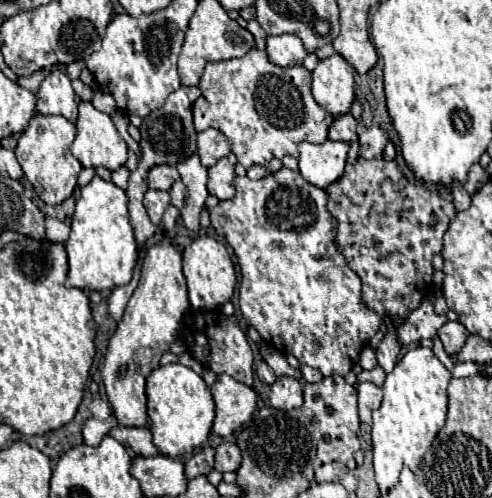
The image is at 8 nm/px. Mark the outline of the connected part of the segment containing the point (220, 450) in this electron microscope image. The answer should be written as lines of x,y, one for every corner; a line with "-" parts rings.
223,442
215,450
215,470
219,472
235,472
241,464
241,450
237,444

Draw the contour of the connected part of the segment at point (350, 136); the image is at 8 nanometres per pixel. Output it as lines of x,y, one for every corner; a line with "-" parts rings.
343,114
335,118
335,122
329,128
329,140
333,142
357,142
357,122
351,114

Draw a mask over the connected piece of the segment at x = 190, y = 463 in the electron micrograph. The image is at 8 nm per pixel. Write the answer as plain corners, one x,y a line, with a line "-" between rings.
191,458
185,462
185,476
187,478
195,478
199,474
207,474
209,470
205,466
199,466
199,460
197,458

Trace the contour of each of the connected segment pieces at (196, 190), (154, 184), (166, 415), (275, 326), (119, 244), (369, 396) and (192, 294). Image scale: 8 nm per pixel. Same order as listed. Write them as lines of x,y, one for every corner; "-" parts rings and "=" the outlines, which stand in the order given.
193,154
185,162
177,166
181,180
187,188
185,204
181,208
181,222
187,230
197,232
199,230
199,214
205,206
205,200
209,196
207,192
207,168
199,162
199,156
=
153,166
149,170
149,176
147,176
147,182
149,182
149,188
153,190
169,190
171,184
179,178
177,170
173,166
=
175,362
155,368
147,378
147,414
153,442
161,454
169,458
189,456
201,446
211,432
215,418
215,402
209,386
191,368
=
281,168
263,178
235,178
237,194
231,200
209,208
211,224
233,248
239,262
239,308
243,318
257,328
271,348
283,354
293,354
301,364
317,368
323,376
347,376
359,362
359,354
377,334
383,316
363,304
361,280
349,268
341,250
335,244
337,222
327,210
327,192
309,182
297,184
297,174
=
95,176
81,188
65,248
69,256
67,288
101,292
129,284
137,260
137,240
127,214
127,196
119,186
=
361,382
357,392
359,392
359,404
357,404
359,418
363,424
371,424
371,412
381,406
381,398
383,398
381,388
375,386
373,382
=
197,236
191,246
183,250
183,276
187,278
187,288
189,288
189,300
191,308
195,310
217,310
225,302
231,300
233,290
235,290
235,266
231,262
231,256
227,248
217,242
211,236

